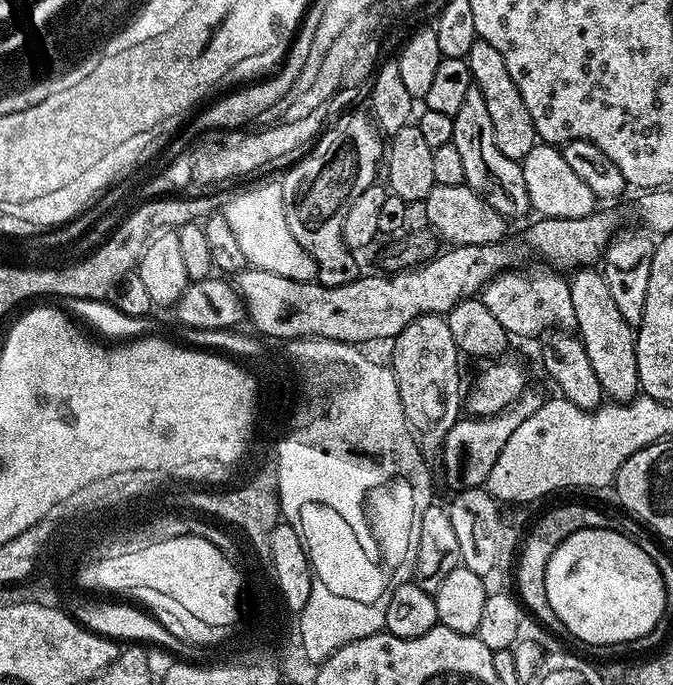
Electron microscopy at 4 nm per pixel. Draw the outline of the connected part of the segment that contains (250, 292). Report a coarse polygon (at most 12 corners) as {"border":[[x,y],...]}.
{"border":[[457,244],[333,288],[248,266],[261,337],[365,346],[447,314],[515,265]]}

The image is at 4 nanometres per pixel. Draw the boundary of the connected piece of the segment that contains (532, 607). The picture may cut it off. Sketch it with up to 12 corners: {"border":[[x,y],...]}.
{"border":[[572,502],[529,527],[514,568],[515,591],[556,636],[565,635],[546,598],[554,550],[582,529],[613,527],[604,512]]}

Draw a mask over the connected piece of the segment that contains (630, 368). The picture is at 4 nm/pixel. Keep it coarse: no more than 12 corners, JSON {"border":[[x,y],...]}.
{"border":[[603,271],[570,276],[575,331],[605,397],[640,392],[636,334]]}

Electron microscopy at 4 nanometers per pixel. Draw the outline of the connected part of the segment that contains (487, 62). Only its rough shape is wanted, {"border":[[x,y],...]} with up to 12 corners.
{"border":[[477,38],[466,59],[494,142],[523,162],[538,143],[502,54]]}

